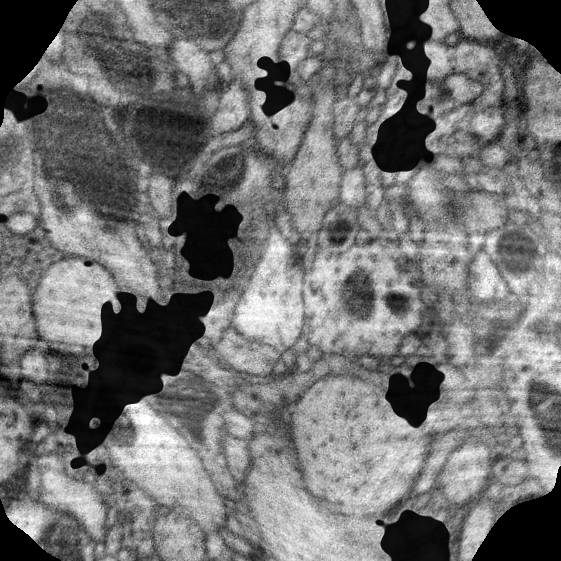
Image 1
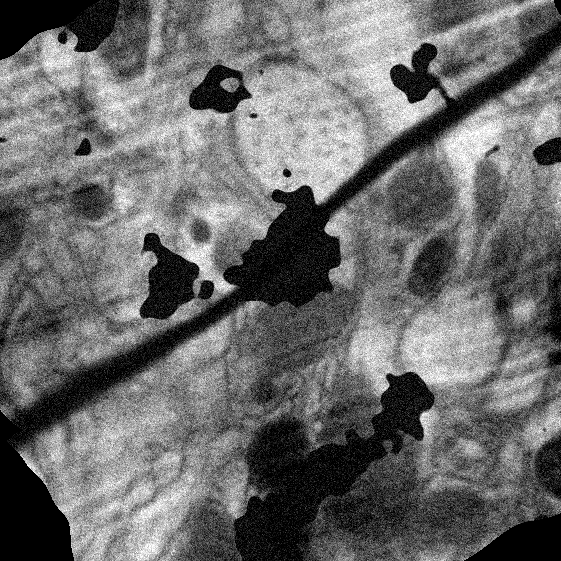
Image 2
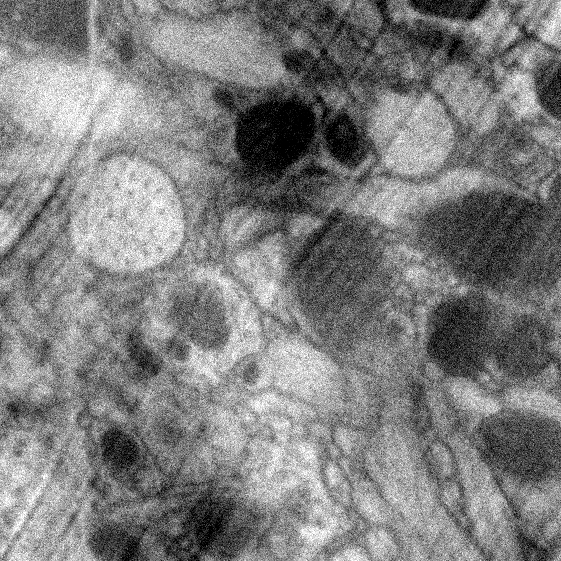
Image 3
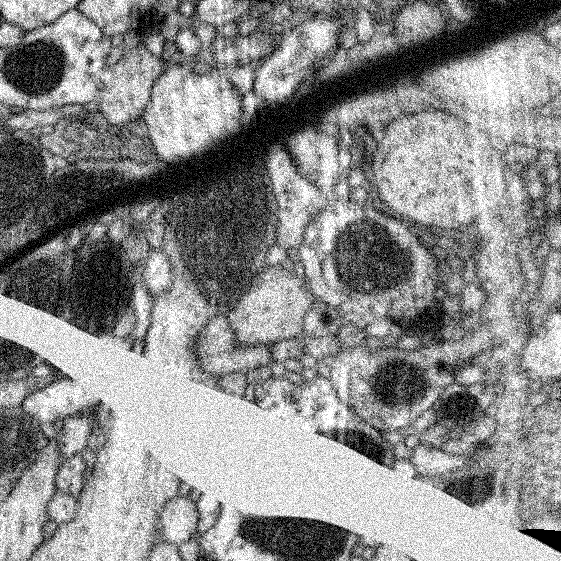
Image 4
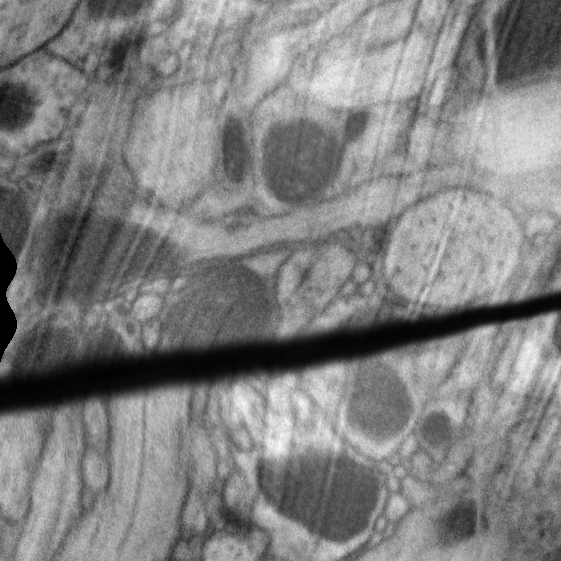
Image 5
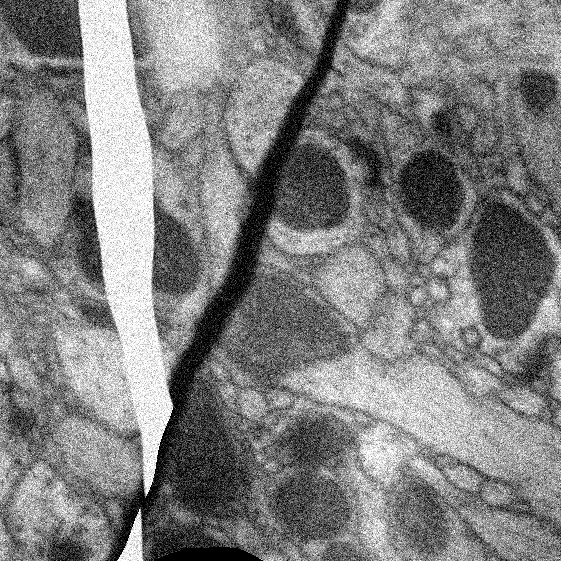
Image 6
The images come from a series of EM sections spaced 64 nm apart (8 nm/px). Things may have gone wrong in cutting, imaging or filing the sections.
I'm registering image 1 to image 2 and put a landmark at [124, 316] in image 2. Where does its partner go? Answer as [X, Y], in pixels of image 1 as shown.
[422, 175]

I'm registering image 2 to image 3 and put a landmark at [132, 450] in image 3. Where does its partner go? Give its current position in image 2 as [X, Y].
[100, 214]

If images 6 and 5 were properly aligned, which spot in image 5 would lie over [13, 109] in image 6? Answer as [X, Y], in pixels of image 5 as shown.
[441, 17]

